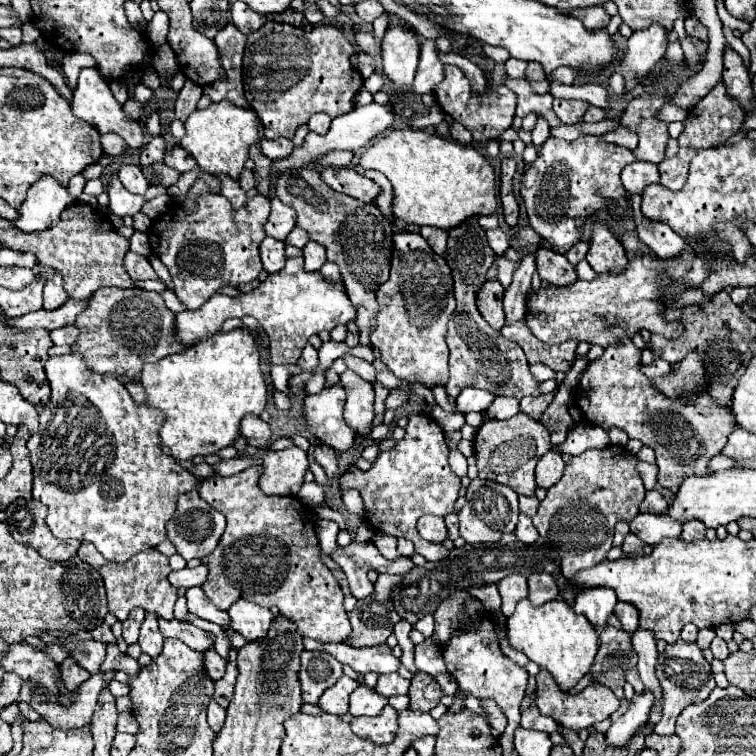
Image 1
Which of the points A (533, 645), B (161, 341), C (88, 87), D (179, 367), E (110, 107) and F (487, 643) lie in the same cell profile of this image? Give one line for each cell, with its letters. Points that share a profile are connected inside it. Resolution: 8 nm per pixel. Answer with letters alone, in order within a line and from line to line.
A
B
C E
D
F

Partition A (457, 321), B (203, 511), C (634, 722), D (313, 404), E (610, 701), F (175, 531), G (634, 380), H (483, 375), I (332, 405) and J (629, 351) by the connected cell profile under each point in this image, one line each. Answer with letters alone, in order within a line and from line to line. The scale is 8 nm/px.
A H
B F
C
D I
E
G J

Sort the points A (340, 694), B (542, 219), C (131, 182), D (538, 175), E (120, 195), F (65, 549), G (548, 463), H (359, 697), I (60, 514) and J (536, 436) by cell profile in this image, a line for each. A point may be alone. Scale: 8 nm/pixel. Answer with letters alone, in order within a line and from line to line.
A
B D
C
E
F
G
H
I
J

